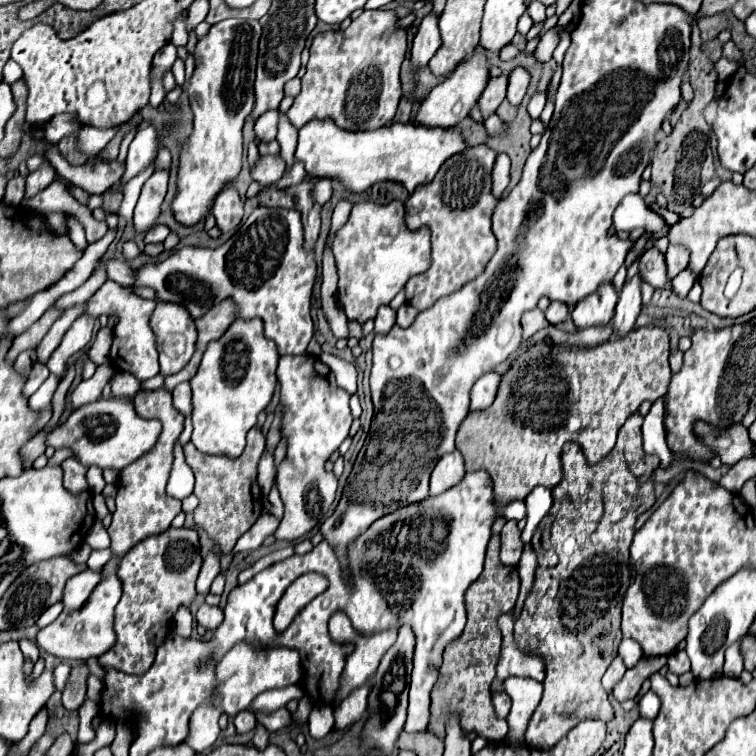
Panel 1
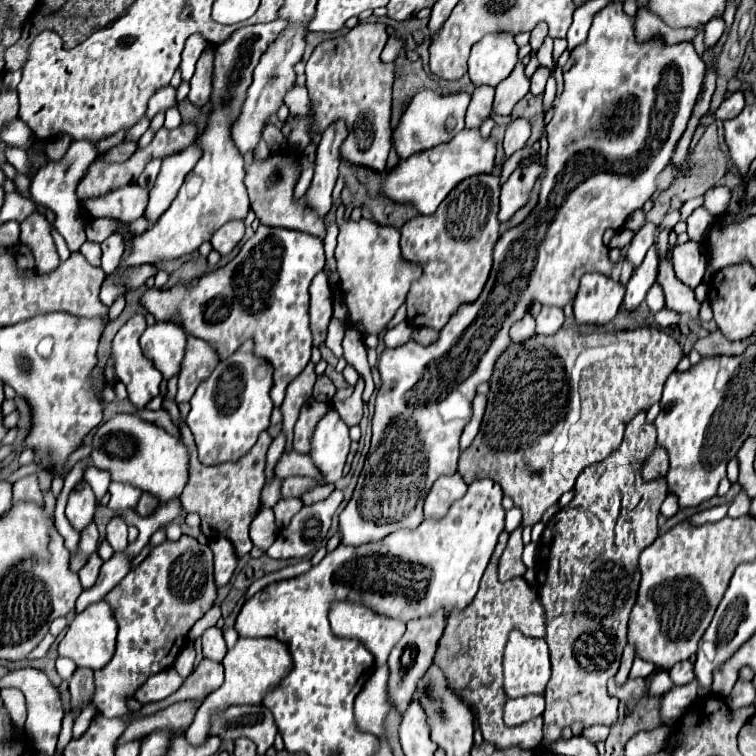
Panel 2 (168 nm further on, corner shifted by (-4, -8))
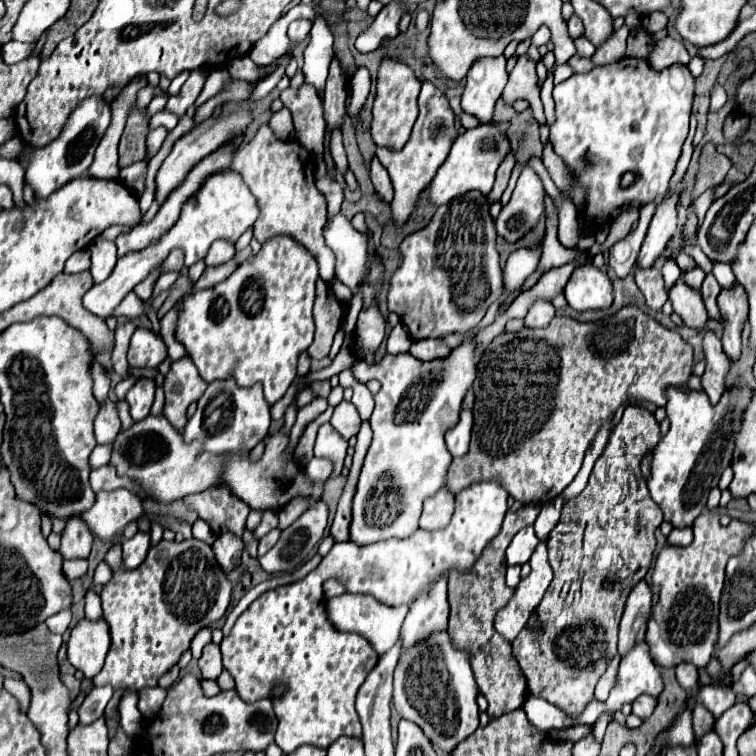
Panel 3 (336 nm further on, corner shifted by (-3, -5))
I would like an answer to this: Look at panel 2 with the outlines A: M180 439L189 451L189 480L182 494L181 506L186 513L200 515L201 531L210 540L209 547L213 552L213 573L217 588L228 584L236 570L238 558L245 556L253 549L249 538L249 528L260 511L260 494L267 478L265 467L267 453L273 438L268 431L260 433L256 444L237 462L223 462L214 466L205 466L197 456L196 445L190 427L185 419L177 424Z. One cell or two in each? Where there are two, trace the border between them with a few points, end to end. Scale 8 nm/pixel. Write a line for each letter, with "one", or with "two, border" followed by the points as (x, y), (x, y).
A: two, border (210, 539), (213, 536), (225, 537), (238, 557)

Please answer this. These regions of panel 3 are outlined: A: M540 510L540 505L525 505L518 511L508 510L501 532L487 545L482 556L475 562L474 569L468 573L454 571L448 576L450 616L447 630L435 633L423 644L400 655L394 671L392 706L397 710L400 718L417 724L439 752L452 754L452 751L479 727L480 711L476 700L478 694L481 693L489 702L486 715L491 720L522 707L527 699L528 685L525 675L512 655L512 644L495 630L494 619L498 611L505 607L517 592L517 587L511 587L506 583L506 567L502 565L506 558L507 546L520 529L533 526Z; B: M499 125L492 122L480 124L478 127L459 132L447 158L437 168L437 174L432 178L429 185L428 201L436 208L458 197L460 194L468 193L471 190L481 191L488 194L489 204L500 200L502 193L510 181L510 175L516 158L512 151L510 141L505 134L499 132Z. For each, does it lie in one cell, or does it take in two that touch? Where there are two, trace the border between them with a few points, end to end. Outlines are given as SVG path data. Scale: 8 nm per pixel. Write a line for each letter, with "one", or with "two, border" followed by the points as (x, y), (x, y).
A: two, border (447, 630), (446, 633), (450, 642), (457, 649), (463, 650), (468, 656), (478, 693)
B: two, border (511, 150), (506, 153), (498, 164), (495, 179), (488, 194)

